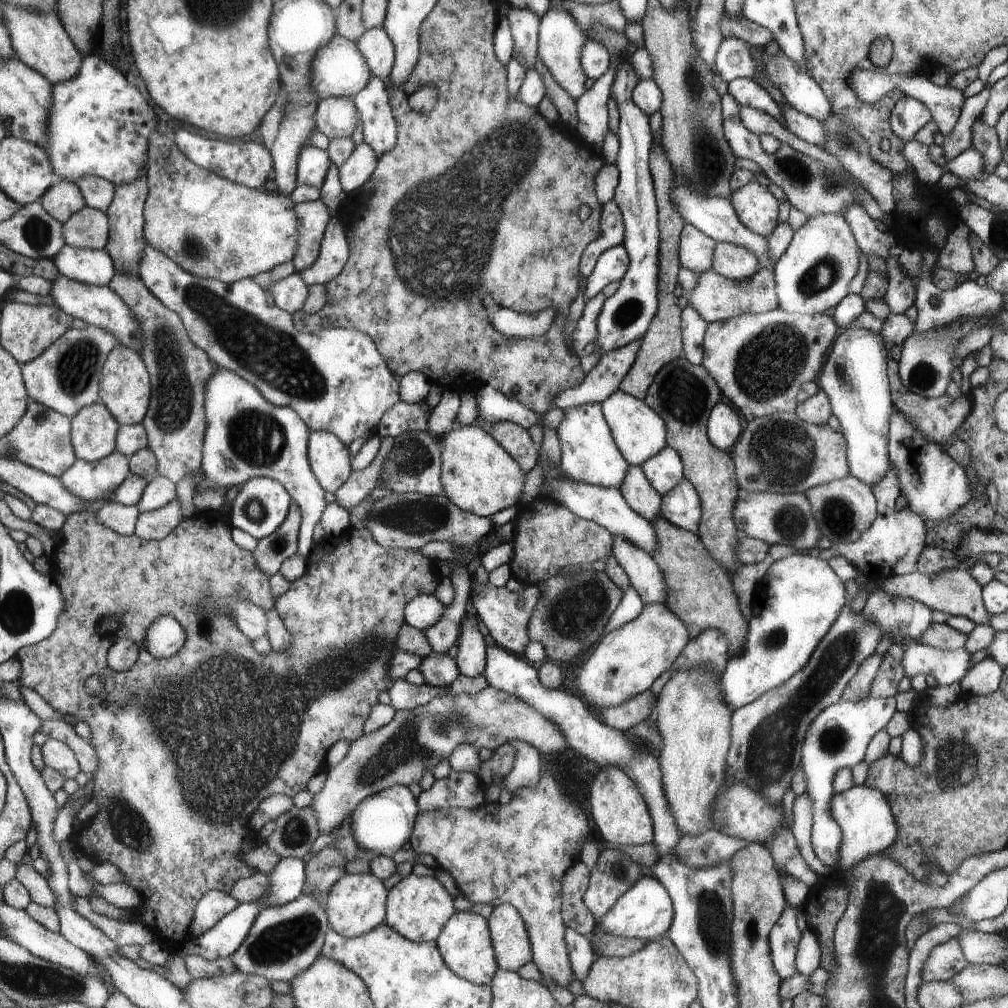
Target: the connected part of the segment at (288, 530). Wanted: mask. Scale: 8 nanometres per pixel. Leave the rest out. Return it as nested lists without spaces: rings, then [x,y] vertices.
[[[292,500],[290,513],[282,525],[272,535],[261,539],[252,552],[258,571],[266,577],[272,577],[280,571],[281,565],[297,552],[297,539],[301,526],[301,509]]]

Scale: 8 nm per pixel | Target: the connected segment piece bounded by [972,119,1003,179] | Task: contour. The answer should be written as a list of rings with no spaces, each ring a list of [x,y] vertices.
[[[977,119],[973,127],[972,148],[984,155],[986,160],[985,176],[996,174],[997,167],[1003,162],[1002,148],[995,127],[987,126]]]

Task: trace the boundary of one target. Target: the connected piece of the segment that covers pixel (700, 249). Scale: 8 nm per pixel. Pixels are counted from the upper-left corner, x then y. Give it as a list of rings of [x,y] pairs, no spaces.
[[[686,223],[679,237],[679,260],[681,267],[692,271],[710,269],[717,242],[704,232]]]

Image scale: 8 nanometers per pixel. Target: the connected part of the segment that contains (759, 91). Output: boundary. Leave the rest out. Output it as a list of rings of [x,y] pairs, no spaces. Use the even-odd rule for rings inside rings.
[[[739,77],[728,83],[728,93],[740,105],[750,106],[770,114],[782,127],[786,127],[786,118],[770,94],[752,78]]]

